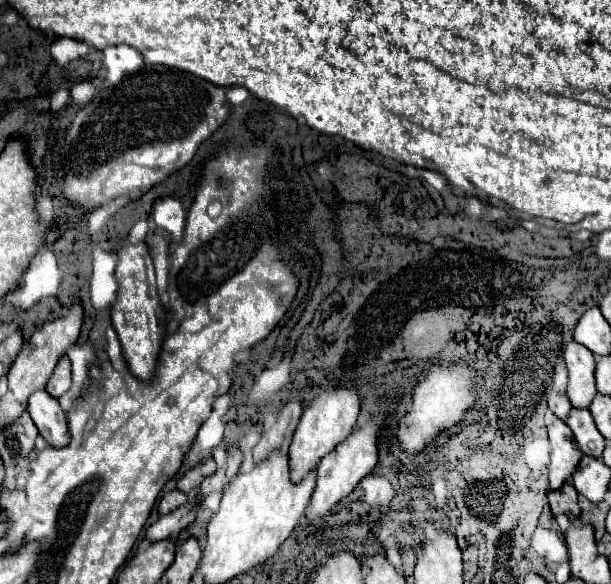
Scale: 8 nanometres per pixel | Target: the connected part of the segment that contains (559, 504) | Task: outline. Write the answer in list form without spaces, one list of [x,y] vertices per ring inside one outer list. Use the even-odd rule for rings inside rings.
[[[565,482],[563,488],[559,488],[559,490],[549,490],[547,498],[549,498],[553,514],[563,512],[569,516],[569,520],[575,520],[581,514],[579,504],[577,504],[577,490],[569,482]]]

